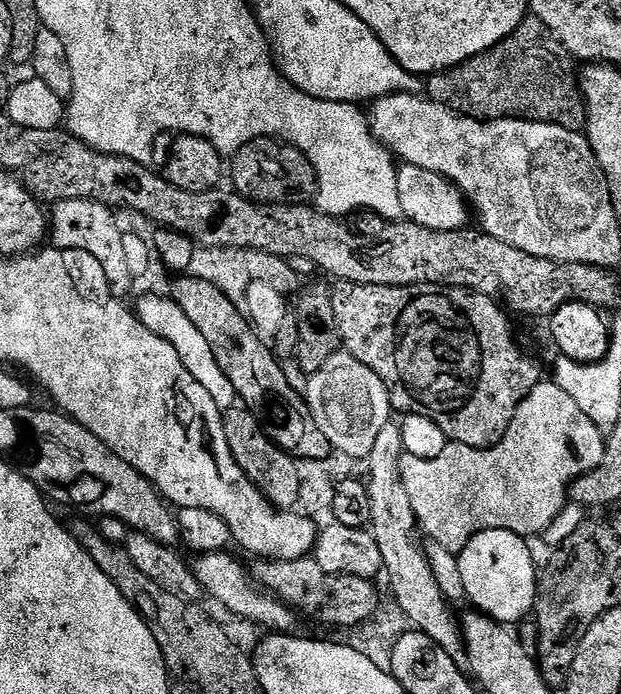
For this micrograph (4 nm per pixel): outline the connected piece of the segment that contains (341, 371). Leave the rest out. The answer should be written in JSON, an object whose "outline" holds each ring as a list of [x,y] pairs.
{"outline":[[[340,350],[307,379],[306,399],[310,414],[314,414],[314,422],[318,422],[318,430],[326,434],[335,451],[364,460],[370,450],[374,450],[378,434],[382,434],[394,416],[388,387],[382,378],[378,378],[370,366],[362,366],[362,362],[358,362],[358,358],[351,356],[348,351]]]}

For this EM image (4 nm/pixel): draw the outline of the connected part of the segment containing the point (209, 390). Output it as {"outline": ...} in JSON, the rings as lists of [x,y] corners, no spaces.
{"outline":[[[167,295],[144,296],[137,304],[134,304],[134,311],[136,317],[146,326],[146,330],[158,334],[158,338],[170,342],[170,346],[178,350],[178,358],[182,358],[182,366],[186,366],[186,370],[194,374],[194,378],[206,389],[206,394],[214,398],[214,402],[221,410],[237,407],[238,397],[234,386],[230,386],[230,378],[226,378],[226,374],[222,374],[222,370],[213,361],[212,351],[206,338],[202,338],[202,334],[194,330],[194,322],[190,322],[186,314],[182,314],[182,310],[172,299]]]}

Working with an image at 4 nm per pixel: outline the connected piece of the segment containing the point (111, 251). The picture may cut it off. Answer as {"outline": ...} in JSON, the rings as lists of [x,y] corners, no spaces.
{"outline":[[[63,200],[50,208],[50,240],[57,248],[82,251],[93,256],[98,266],[102,266],[112,293],[117,298],[124,298],[134,284],[134,277],[130,274],[130,266],[126,266],[125,233],[120,232],[116,216],[113,209],[93,200]]]}

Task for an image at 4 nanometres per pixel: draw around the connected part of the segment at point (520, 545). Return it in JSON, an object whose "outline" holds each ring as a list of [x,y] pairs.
{"outline":[[[486,530],[480,532],[458,554],[462,583],[465,586],[466,600],[473,609],[479,610],[492,620],[499,620],[505,626],[516,626],[519,620],[533,615],[538,595],[538,568],[532,561],[532,552],[528,549],[529,541],[510,530]]]}

